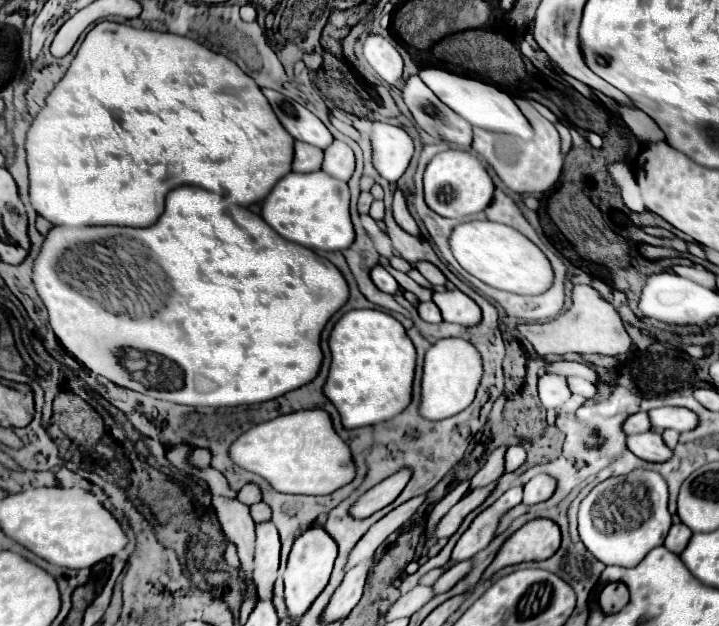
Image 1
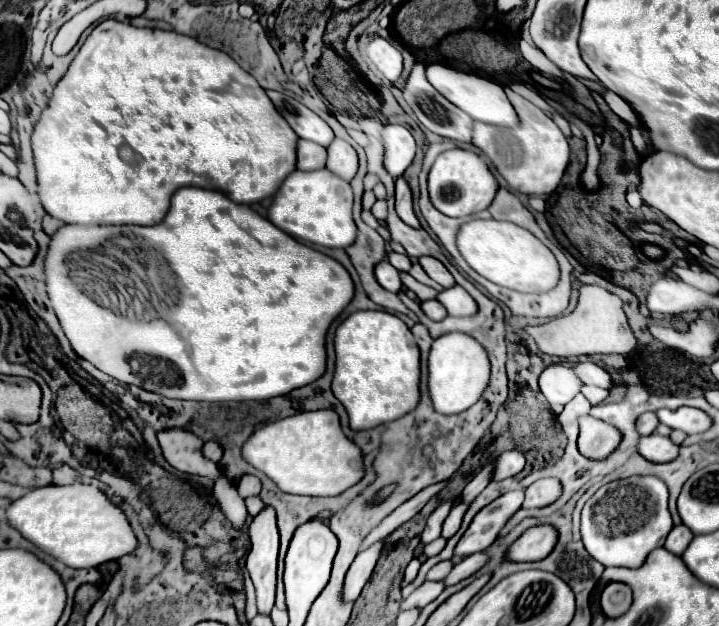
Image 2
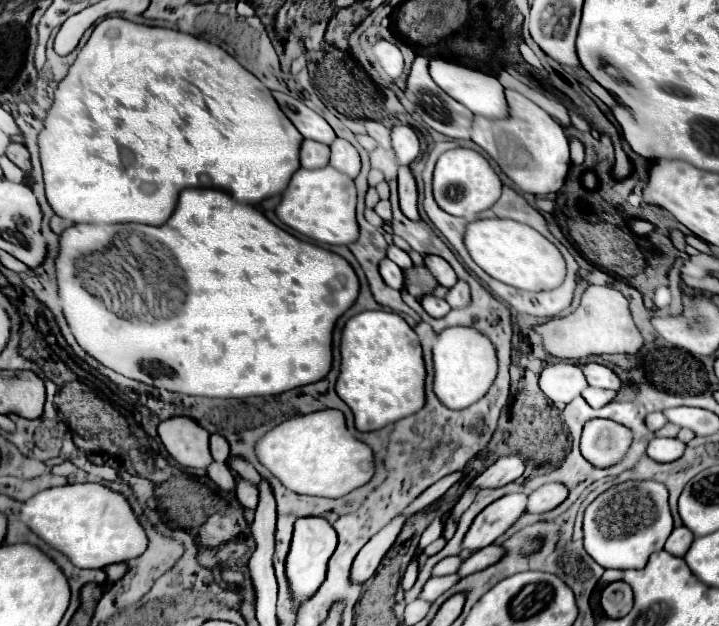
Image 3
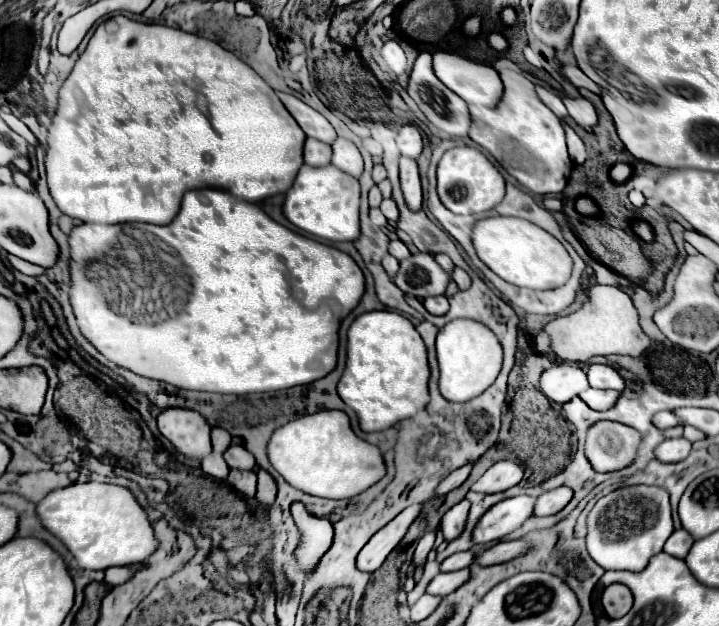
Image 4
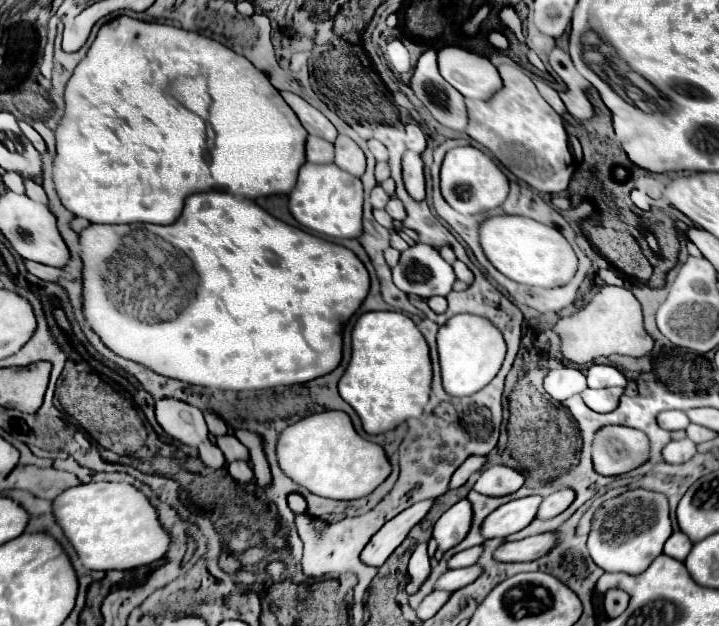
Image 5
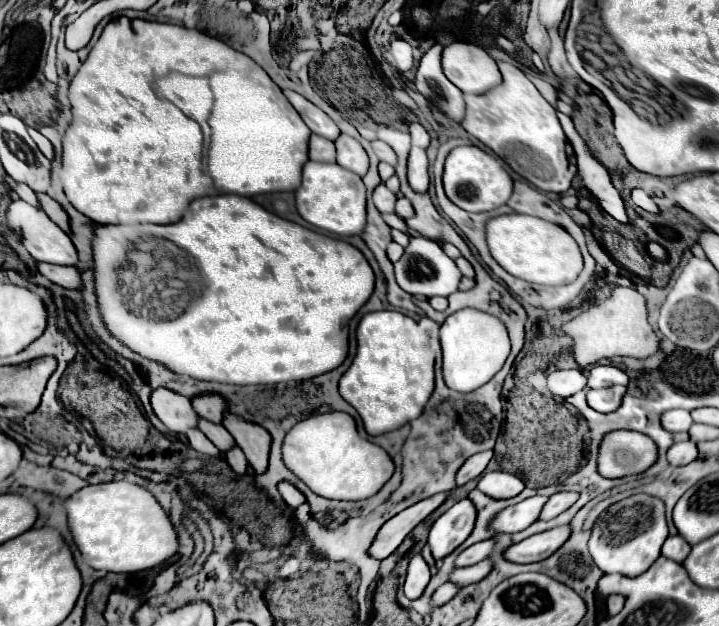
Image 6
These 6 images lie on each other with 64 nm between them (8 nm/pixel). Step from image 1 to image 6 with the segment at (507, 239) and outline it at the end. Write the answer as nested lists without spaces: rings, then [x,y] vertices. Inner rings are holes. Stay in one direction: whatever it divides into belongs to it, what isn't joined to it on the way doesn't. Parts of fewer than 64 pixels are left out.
[[[506,214],[488,220],[486,242],[492,258],[512,276],[544,286],[562,286],[576,280],[582,256],[574,238],[560,226],[524,214]]]

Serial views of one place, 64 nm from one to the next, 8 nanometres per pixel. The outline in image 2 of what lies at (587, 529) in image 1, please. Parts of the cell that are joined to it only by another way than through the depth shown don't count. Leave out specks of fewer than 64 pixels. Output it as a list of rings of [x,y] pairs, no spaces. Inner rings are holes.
[[[630,476],[630,478],[624,478],[624,480],[614,480],[614,482],[608,482],[604,486],[600,486],[592,498],[588,498],[588,502],[584,504],[582,508],[582,526],[580,526],[580,532],[582,532],[582,542],[586,546],[586,550],[592,554],[592,558],[596,558],[600,564],[604,566],[624,566],[624,568],[638,568],[640,564],[644,564],[646,556],[654,550],[654,548],[660,548],[668,536],[668,532],[672,530],[672,516],[668,512],[668,488],[666,484],[658,478],[658,476]]]

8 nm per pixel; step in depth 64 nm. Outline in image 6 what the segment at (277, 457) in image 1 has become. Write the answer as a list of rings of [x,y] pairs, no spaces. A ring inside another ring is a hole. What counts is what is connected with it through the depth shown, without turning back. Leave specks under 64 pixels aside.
[[[326,412],[298,422],[284,438],[282,460],[312,492],[334,500],[364,500],[374,496],[394,474],[384,448],[364,440],[346,412]]]

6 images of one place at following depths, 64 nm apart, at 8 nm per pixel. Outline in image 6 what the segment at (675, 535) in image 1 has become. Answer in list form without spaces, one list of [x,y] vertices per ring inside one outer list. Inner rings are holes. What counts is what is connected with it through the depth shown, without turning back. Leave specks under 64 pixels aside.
[[[668,536],[668,540],[662,546],[662,554],[674,562],[684,562],[686,556],[690,554],[690,544],[680,536]]]

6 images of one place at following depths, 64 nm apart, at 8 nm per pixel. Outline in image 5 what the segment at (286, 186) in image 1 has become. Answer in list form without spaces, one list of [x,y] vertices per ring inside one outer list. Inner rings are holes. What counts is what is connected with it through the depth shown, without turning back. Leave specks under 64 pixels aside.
[[[310,164],[300,168],[298,182],[288,198],[290,214],[298,224],[330,238],[358,238],[362,234],[362,182],[336,164]]]

